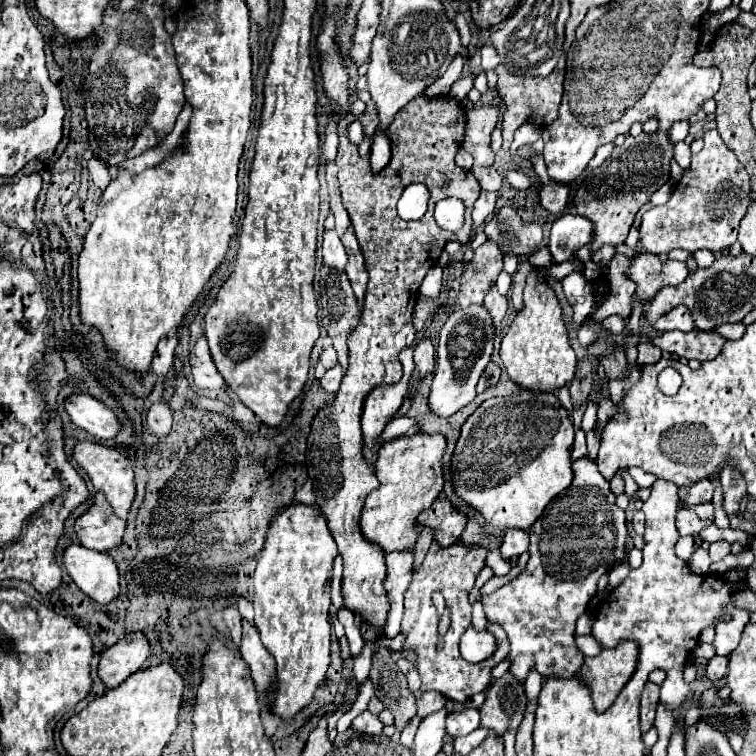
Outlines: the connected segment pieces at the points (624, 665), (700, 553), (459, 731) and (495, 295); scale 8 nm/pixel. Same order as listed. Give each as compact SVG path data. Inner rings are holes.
M621 641L615 649L603 649L597 657L585 657L579 679L591 691L597 713L611 707L623 685L633 675L635 663L637 645L633 641Z
M698 548L688 561L689 567L696 567L698 569L691 569L693 573L698 575L705 575L708 573L709 567L711 565L711 559L709 557L708 551Z
M463 709L459 713L451 713L447 717L447 733L451 737L461 737L469 735L479 727L479 711L477 709Z
M491 287L491 291L485 297L485 307L493 319L493 325L499 329L505 313L507 313L507 297L499 295L499 291L495 287Z

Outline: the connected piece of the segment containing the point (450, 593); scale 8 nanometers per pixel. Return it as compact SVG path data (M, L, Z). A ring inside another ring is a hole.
M433 541L425 561L413 573L413 581L411 581L409 589L405 591L405 615L401 621L401 633L405 635L405 641L399 649L399 653L401 655L413 653L417 657L417 671L423 681L421 691L435 689L451 701L465 701L471 695L481 693L487 687L487 683L491 681L491 667L501 663L509 651L509 639L507 639L505 631L499 625L489 623L489 633L499 637L497 653L493 653L489 659L485 659L481 663L469 663L459 653L459 639L471 623L471 603L467 601L467 597L469 597L469 591L475 583L479 569L485 567L485 555L487 555L487 549L481 549L481 547L465 547L461 543L455 543L451 547L441 547ZM435 591L443 593L443 597L447 601L447 611L451 615L451 625L449 625L449 631L445 633L445 647L439 653L435 651L437 623L435 623L435 607L431 601L431 595Z

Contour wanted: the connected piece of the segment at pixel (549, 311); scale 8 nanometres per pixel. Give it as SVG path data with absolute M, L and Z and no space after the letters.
M529 275L525 287L525 307L513 319L509 331L501 339L501 361L509 379L521 389L529 391L559 391L575 377L575 351L569 345L569 335L563 325L561 307L553 289L545 283L543 275Z

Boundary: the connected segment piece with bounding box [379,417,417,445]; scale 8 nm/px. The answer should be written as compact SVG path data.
M399 417L399 419L393 419L393 421L389 423L389 427L385 427L385 431L381 433L381 443L379 443L379 445L387 443L387 441L393 441L395 437L399 439L399 437L415 435L415 433L417 433L415 423L409 421L409 419L405 419L405 417Z

